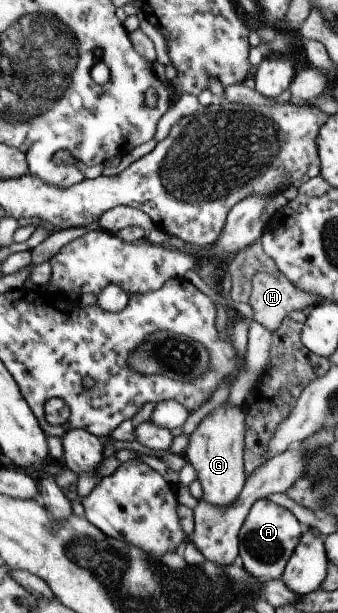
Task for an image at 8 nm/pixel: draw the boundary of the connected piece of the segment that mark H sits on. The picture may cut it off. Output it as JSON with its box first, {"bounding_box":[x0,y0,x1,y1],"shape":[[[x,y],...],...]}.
{"bounding_box":[246,269,321,332],"shape":[[[274,269],[269,273],[256,273],[252,277],[250,296],[246,303],[249,304],[249,307],[251,307],[253,311],[252,319],[260,323],[266,330],[272,332],[281,325],[283,317],[285,317],[289,311],[301,311],[308,305],[313,307],[313,305],[321,303],[321,298],[299,291],[294,285],[291,285],[291,282],[283,274],[279,273],[277,269]]]}

